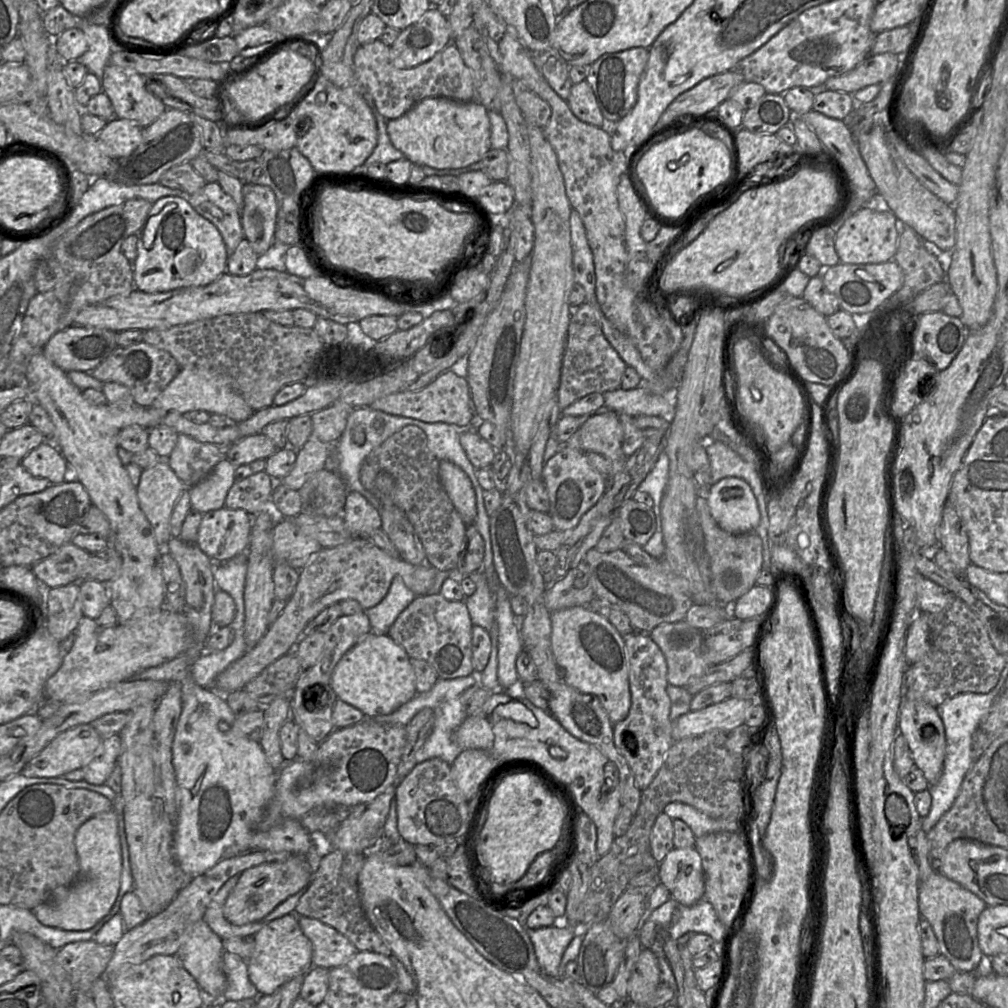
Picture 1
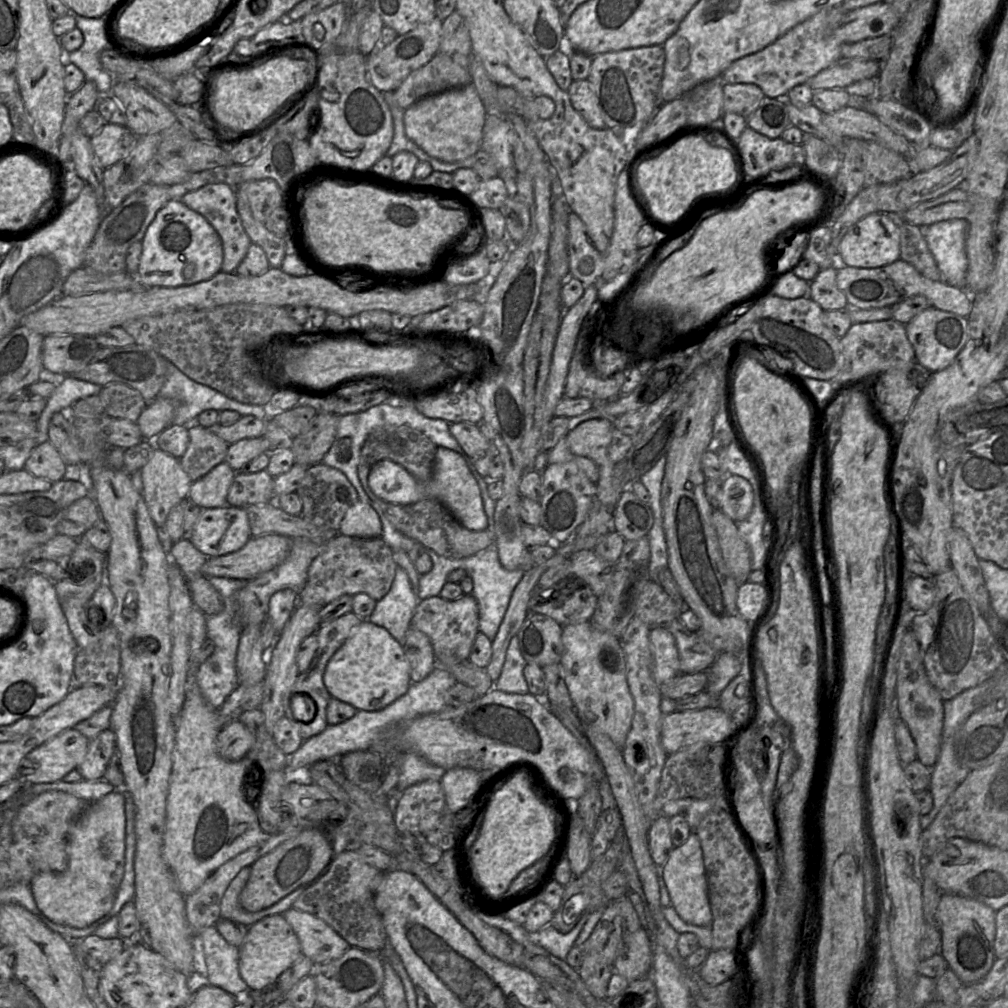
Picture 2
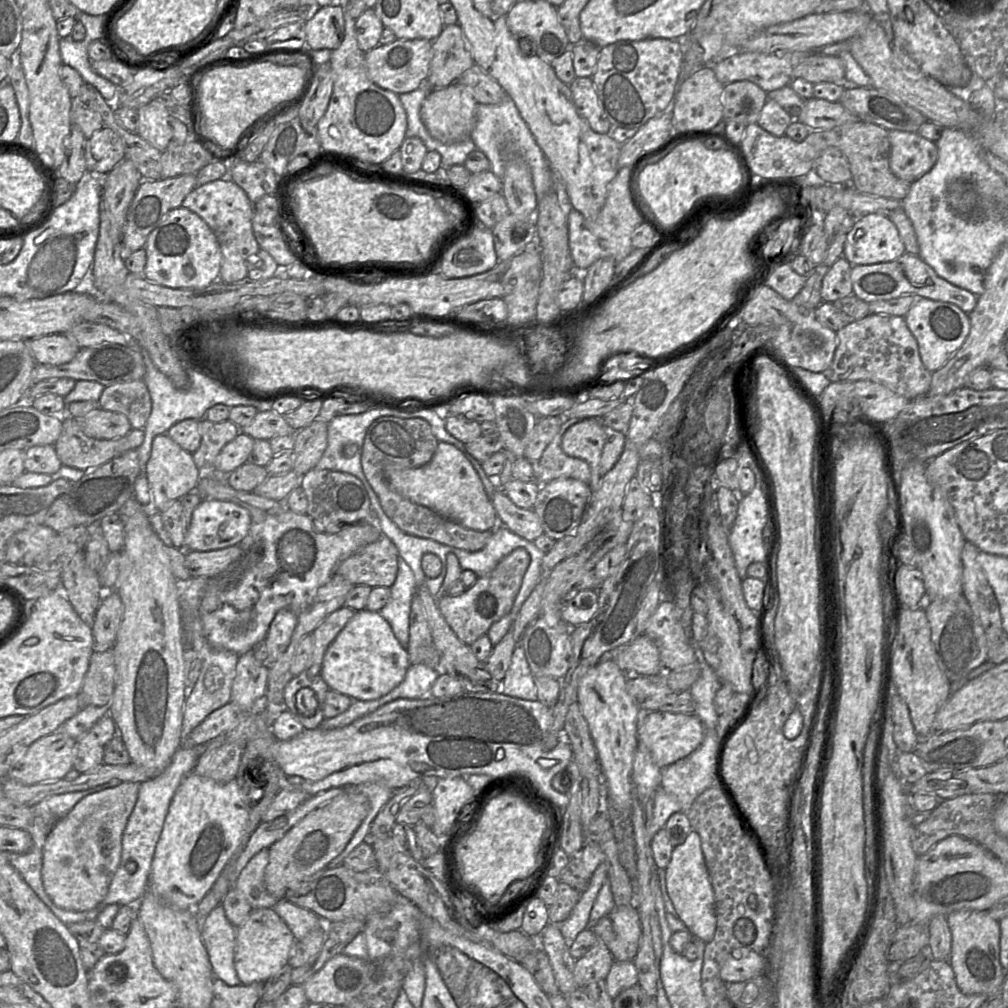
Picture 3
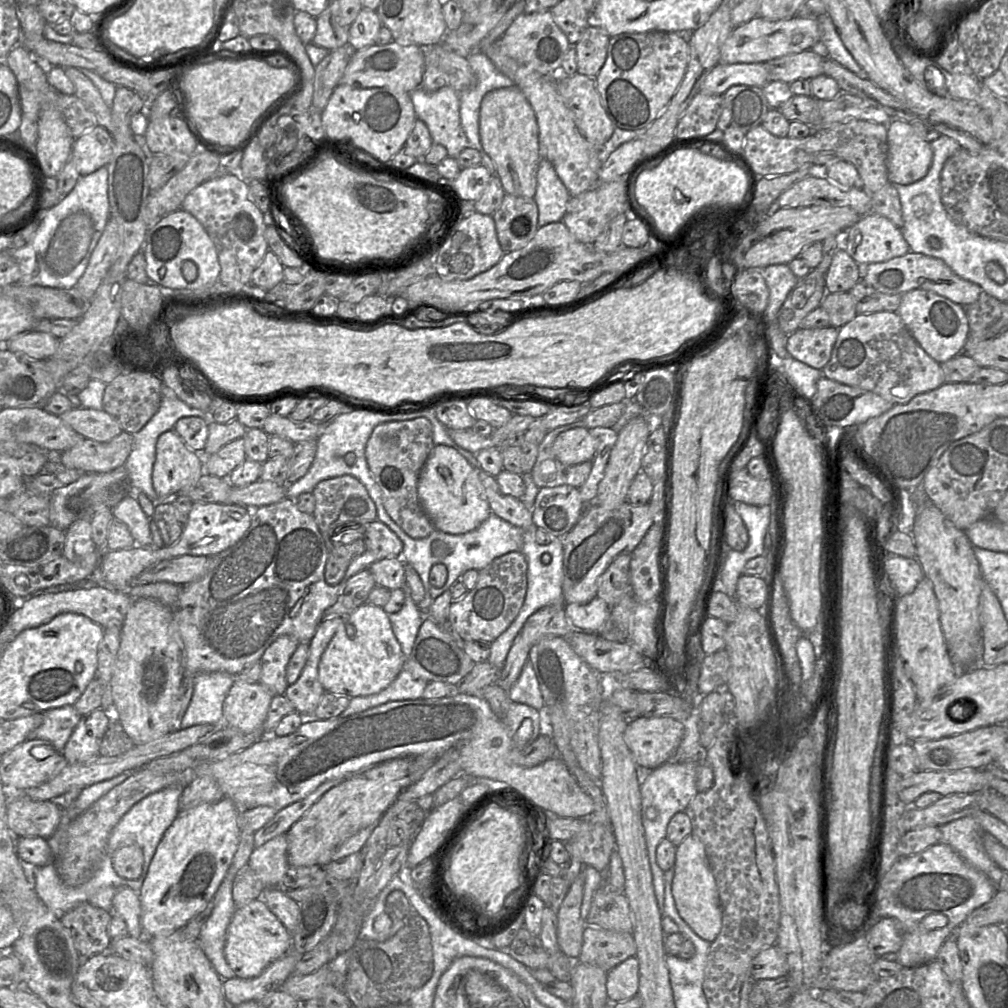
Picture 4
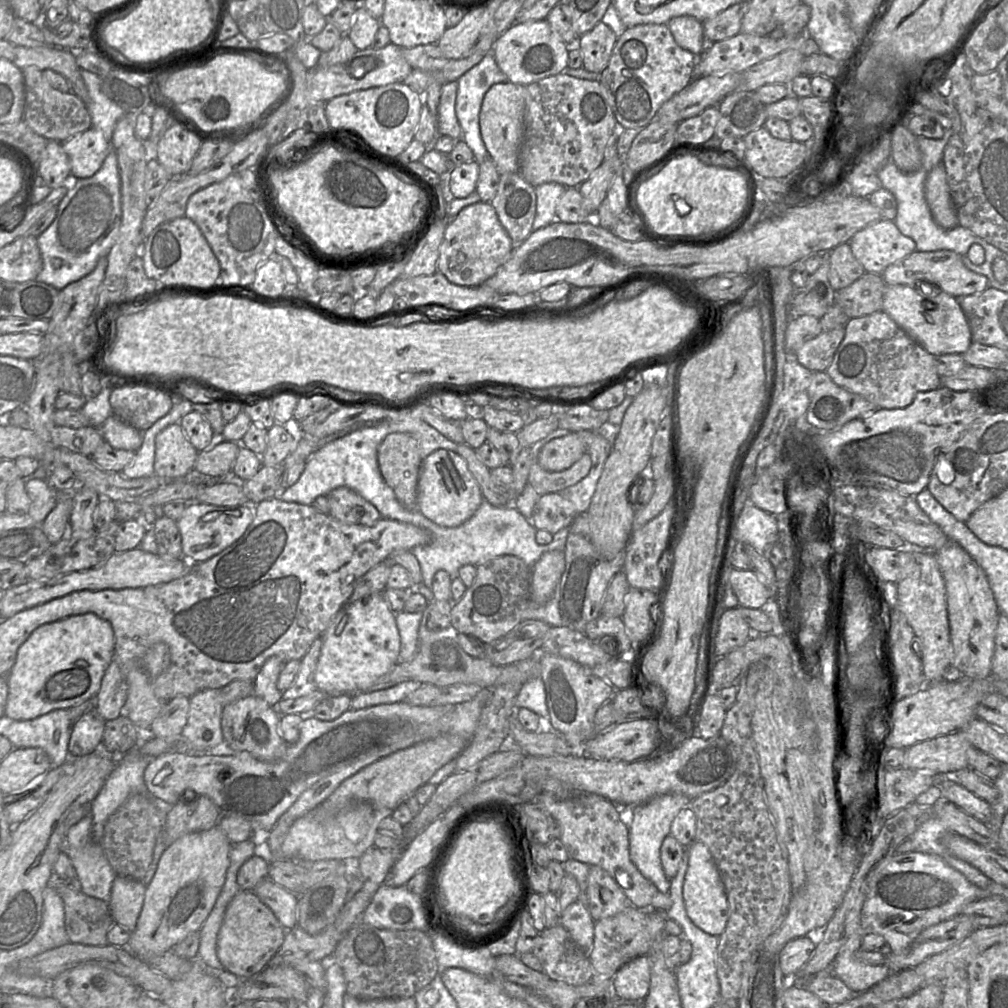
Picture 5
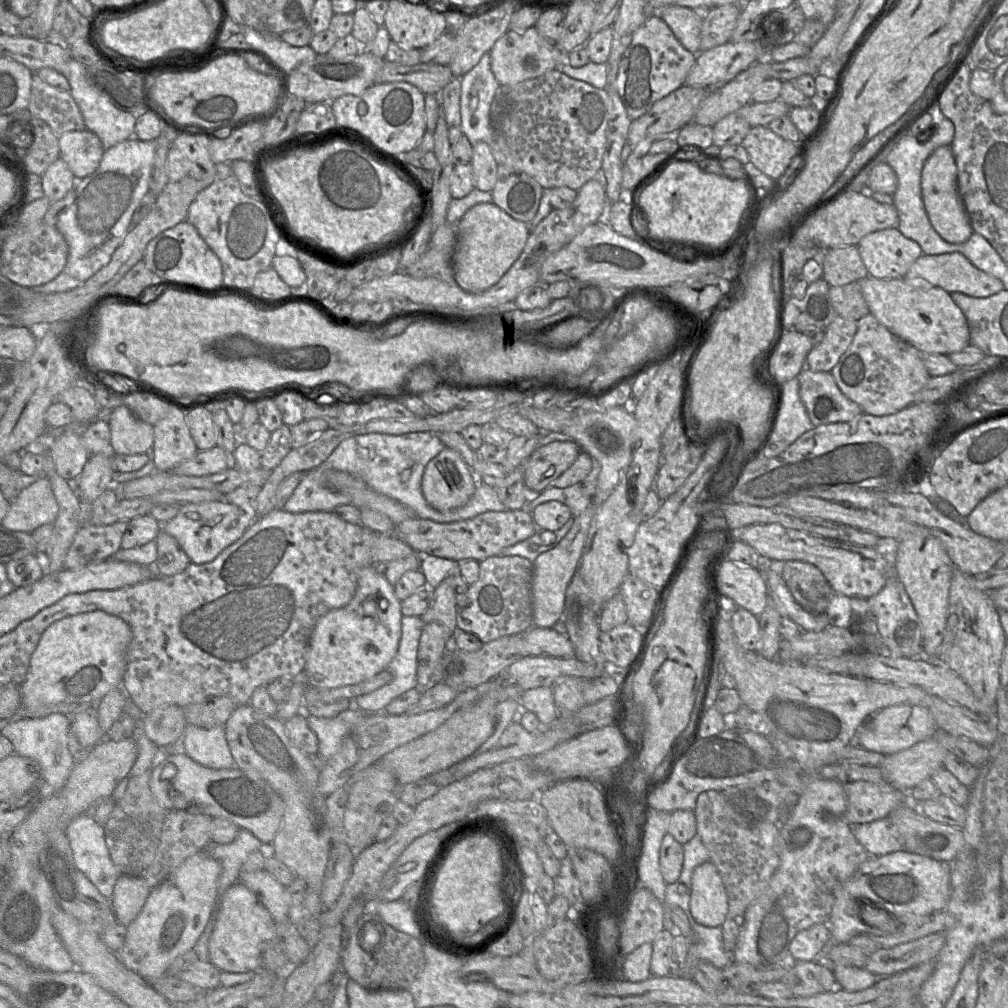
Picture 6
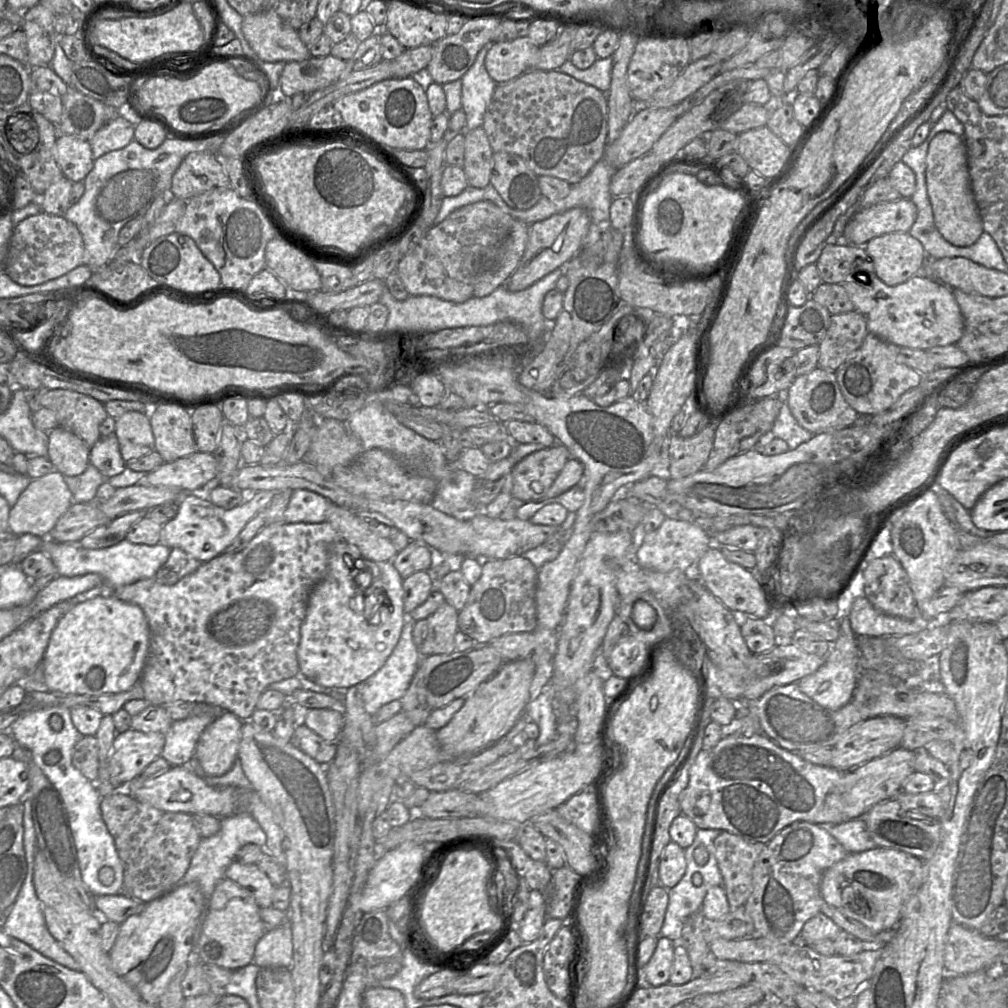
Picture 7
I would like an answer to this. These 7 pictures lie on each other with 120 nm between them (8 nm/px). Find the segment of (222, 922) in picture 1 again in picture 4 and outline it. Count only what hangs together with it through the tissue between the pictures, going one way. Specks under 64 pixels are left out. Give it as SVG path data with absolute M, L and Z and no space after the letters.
M281 834L256 848L247 863L266 888L275 888L291 869L287 857L287 837Z

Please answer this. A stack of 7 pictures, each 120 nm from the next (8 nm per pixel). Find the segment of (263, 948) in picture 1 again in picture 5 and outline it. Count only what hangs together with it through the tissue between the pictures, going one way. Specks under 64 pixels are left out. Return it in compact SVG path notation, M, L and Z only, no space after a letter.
M239 890L228 904L223 922L217 938L217 956L224 969L238 976L247 979L269 965L269 961L277 954L282 947L287 931L276 918L274 913L256 896L253 891Z

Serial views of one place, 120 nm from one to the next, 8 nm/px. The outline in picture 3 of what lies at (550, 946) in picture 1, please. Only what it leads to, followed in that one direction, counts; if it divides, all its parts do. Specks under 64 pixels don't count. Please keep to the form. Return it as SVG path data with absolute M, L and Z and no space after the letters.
M603 861L594 871L587 888L581 893L580 899L571 915L558 925L566 944L570 947L580 932L588 927L590 913L599 891L608 878L608 864Z

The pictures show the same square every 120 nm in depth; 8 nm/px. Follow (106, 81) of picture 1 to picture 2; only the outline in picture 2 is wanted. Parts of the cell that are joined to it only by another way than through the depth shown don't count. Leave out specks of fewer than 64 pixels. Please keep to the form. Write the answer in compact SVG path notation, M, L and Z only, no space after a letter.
M115 79L110 94L124 107L125 126L136 137L161 132L177 122L167 105L136 84Z

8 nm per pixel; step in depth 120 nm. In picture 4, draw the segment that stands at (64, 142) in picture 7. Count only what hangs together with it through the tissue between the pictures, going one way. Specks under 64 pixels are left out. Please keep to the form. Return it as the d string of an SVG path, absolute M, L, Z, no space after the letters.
M96 125L74 140L72 155L80 176L85 176L106 166L113 153L113 139L110 132Z

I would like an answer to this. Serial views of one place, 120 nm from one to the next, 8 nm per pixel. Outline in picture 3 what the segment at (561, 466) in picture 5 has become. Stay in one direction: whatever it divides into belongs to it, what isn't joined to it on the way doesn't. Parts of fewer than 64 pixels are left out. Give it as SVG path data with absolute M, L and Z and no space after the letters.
M598 418L583 419L566 430L562 437L563 452L573 458L584 460L591 469L589 487L593 493L599 489L602 475L600 461L605 444L604 425Z

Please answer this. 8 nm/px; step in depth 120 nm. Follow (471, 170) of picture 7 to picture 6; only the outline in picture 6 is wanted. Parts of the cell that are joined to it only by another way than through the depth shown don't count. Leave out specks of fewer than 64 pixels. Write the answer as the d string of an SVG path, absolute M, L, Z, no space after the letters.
M477 142L473 146L470 164L473 171L474 188L483 192L492 192L497 182L498 164L487 143Z

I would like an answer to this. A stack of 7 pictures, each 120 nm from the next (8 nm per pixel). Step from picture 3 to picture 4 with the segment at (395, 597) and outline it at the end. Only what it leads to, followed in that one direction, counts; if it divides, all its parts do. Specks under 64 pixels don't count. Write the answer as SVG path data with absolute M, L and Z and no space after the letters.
M406 585L399 589L403 589L405 593L404 605L400 611L388 615L394 635L401 645L403 654L408 658L411 655L417 634L424 621L425 613L421 610L420 606L412 600L410 591Z

